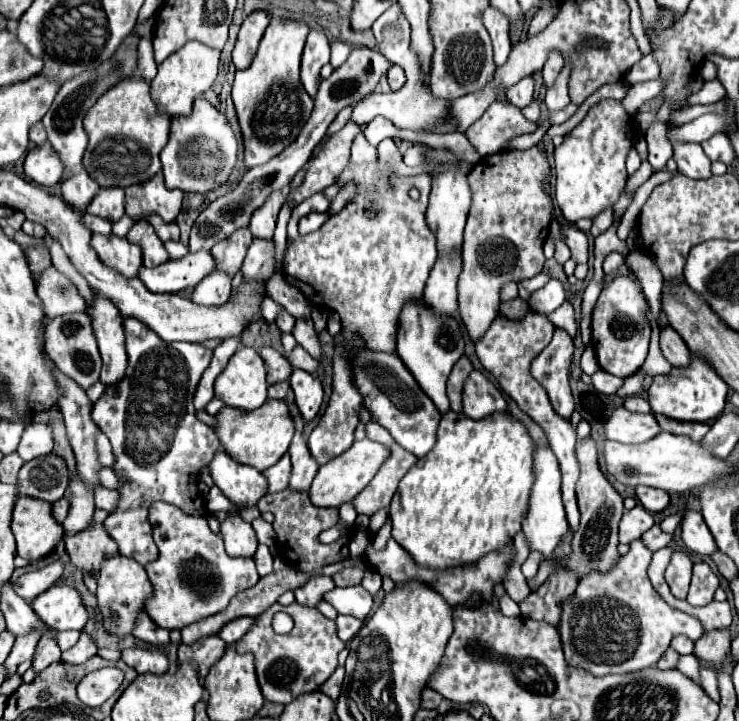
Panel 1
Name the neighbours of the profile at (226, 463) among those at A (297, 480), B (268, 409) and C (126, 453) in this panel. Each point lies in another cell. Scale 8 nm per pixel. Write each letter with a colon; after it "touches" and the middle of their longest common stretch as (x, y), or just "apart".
A: apart
B: touches (239, 462)
C: touches (213, 456)

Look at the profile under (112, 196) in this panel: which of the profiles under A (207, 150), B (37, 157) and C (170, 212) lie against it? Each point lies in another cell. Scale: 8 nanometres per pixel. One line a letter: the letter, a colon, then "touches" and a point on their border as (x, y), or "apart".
A: apart
B: apart
C: touches (124, 201)

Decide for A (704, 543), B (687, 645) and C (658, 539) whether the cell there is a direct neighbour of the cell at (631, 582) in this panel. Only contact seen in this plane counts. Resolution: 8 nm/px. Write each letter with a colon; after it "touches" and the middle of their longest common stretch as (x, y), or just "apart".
A: apart
B: touches (681, 634)
C: touches (646, 546)

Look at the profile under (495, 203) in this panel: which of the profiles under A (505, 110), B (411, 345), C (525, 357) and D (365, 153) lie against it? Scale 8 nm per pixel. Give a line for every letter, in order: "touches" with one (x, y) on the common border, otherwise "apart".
A: touches (494, 153)
B: touches (460, 320)
C: touches (487, 328)
D: apart

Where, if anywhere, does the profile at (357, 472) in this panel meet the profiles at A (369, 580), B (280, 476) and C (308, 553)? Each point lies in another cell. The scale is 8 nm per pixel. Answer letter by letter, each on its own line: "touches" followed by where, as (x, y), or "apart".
A: apart
B: apart
C: touches (318, 505)

